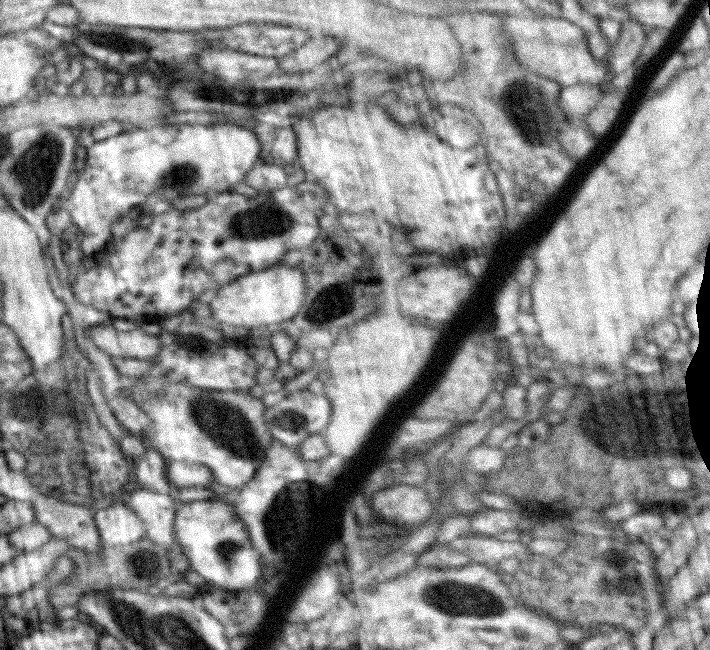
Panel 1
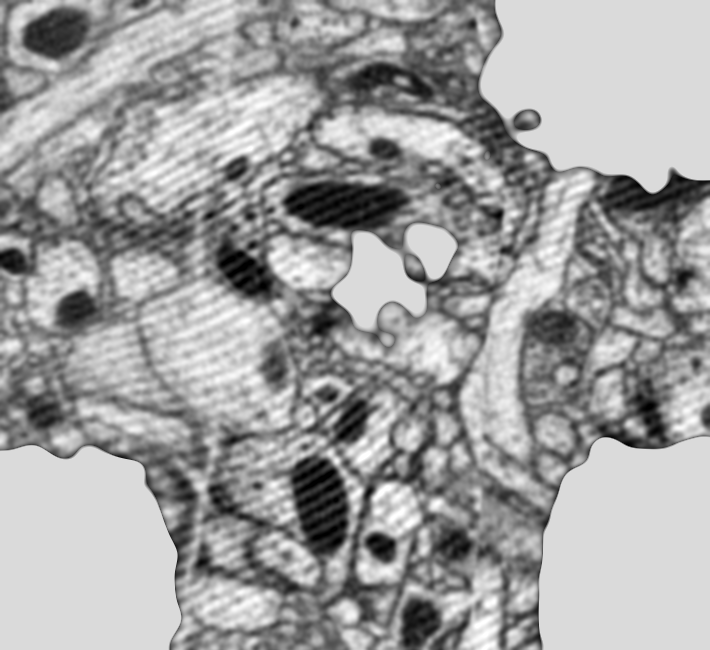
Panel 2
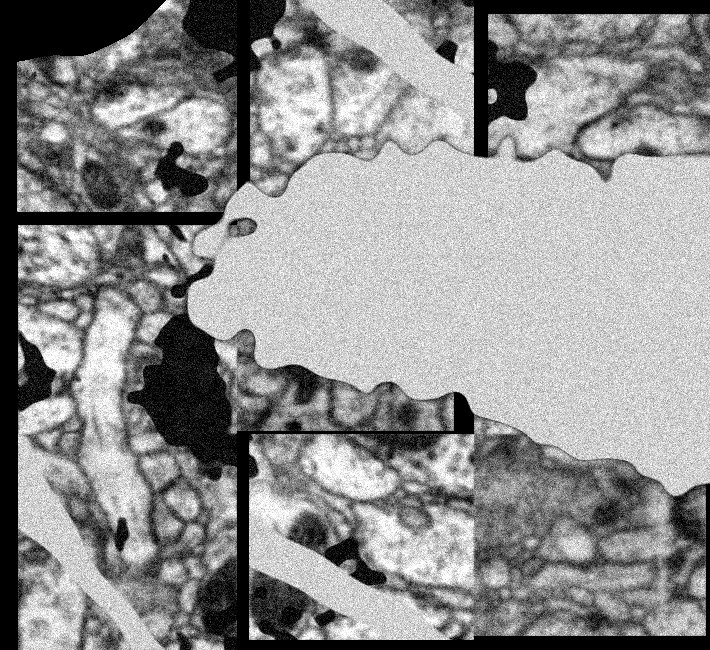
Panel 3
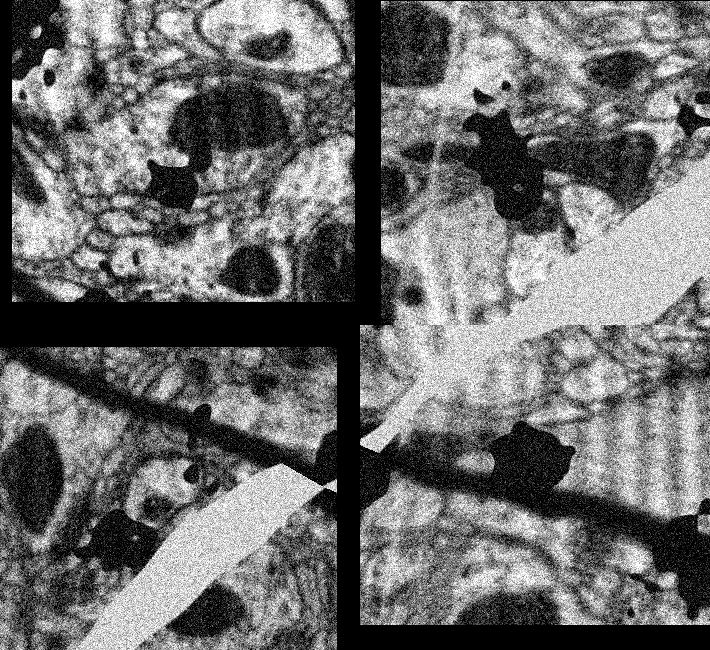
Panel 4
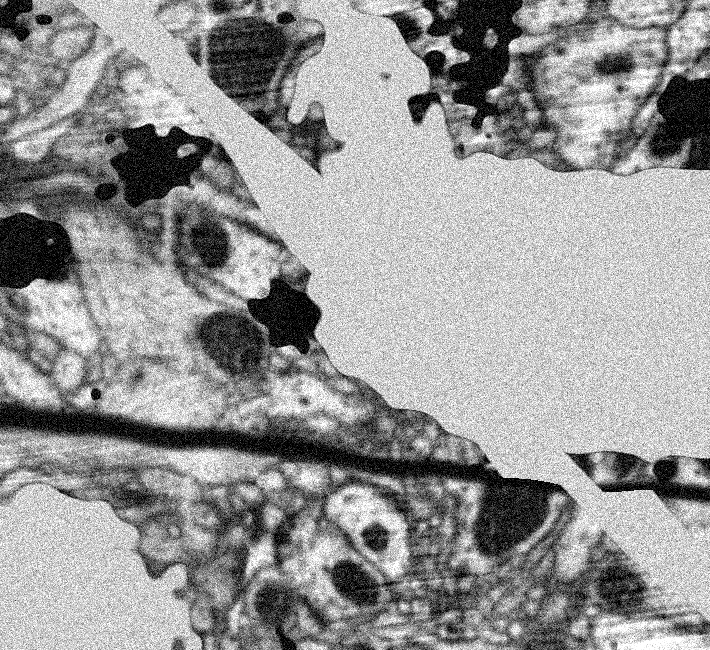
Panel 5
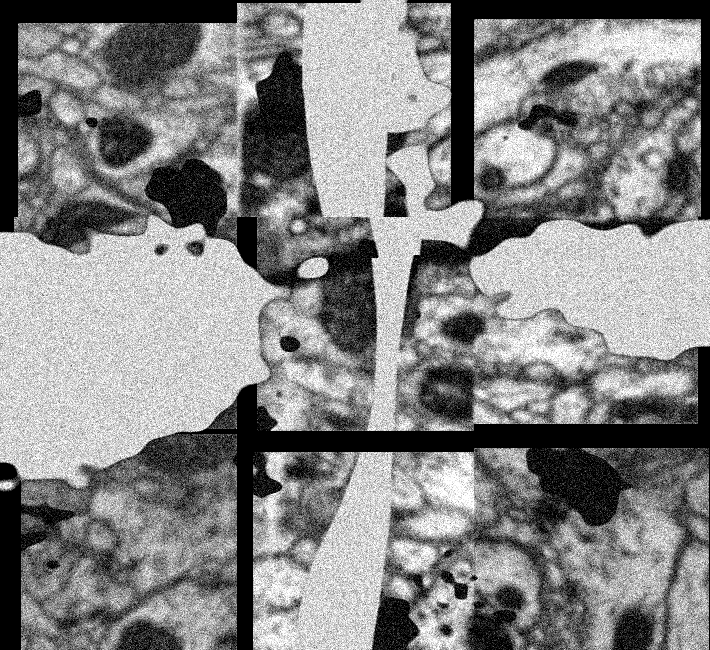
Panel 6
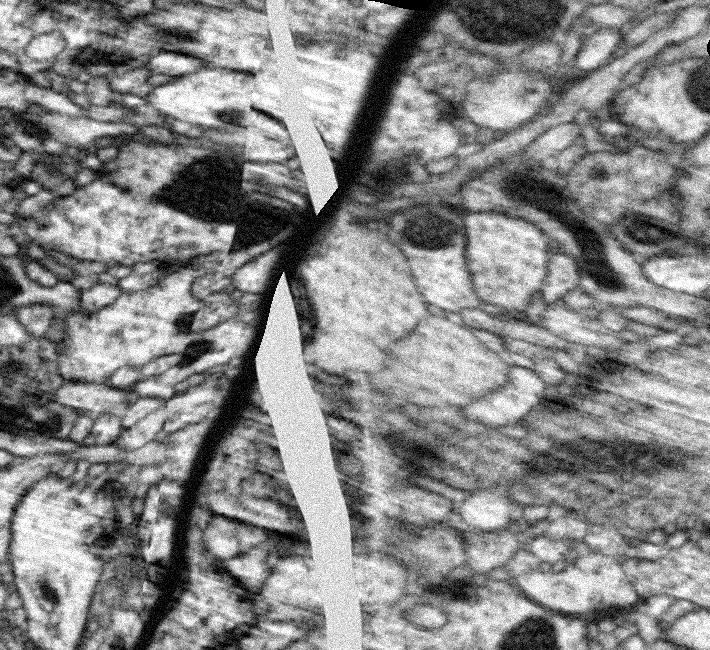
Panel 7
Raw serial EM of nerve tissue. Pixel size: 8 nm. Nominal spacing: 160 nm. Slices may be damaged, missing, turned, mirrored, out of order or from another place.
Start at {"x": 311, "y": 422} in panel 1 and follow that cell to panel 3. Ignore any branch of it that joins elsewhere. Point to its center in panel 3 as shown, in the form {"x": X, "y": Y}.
{"x": 345, "y": 632}

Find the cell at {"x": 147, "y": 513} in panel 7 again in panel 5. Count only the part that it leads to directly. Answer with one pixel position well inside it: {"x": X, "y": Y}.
{"x": 373, "y": 519}

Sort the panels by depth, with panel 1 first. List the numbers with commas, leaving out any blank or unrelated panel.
1, 2, 3, 7, 6, 4, 5

